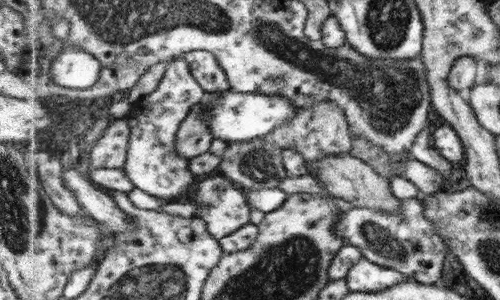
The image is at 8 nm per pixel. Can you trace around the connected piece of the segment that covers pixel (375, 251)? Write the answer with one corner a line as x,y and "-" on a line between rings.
421,195
402,200
396,212
356,207
343,211
337,220
337,233
344,236
346,244
360,248
363,257
372,263
396,269
422,284
439,284
448,246
435,224
425,215
427,206
423,200

